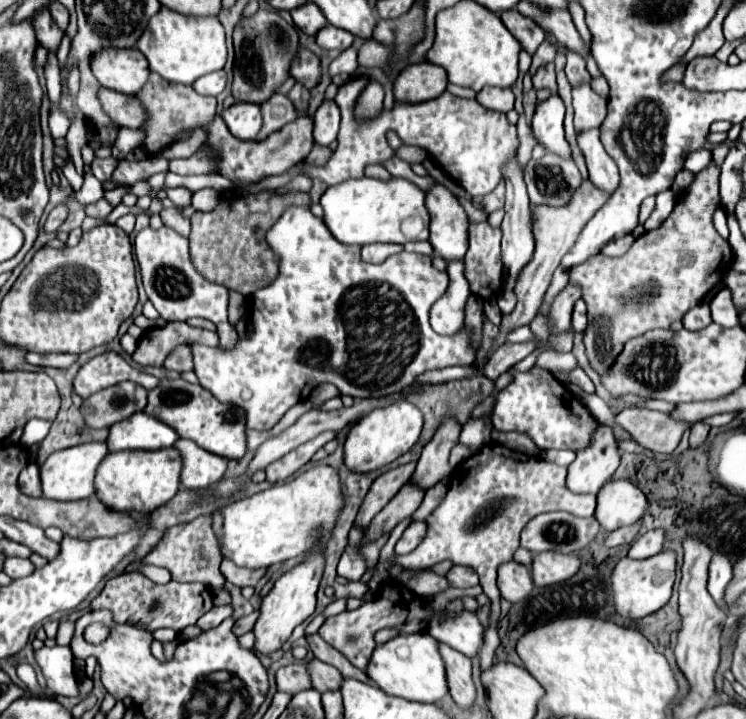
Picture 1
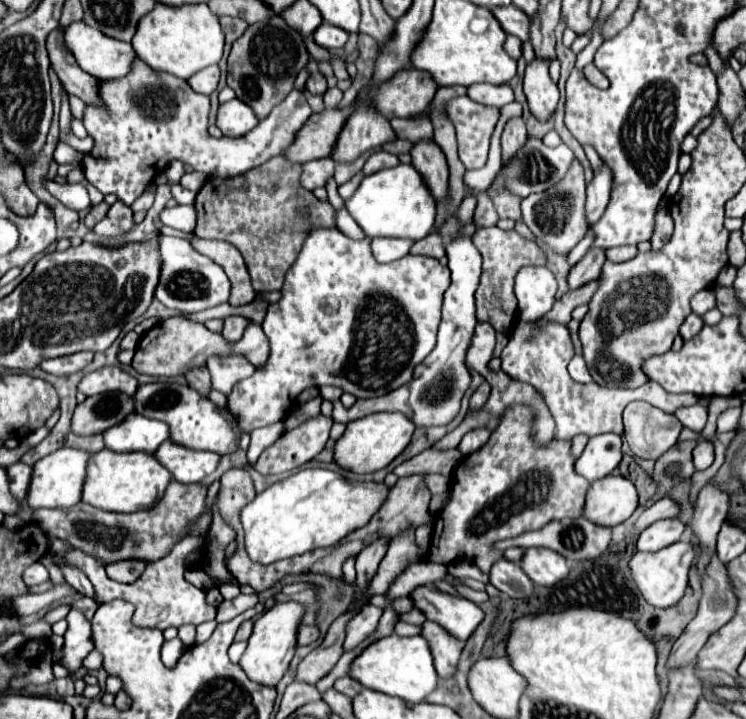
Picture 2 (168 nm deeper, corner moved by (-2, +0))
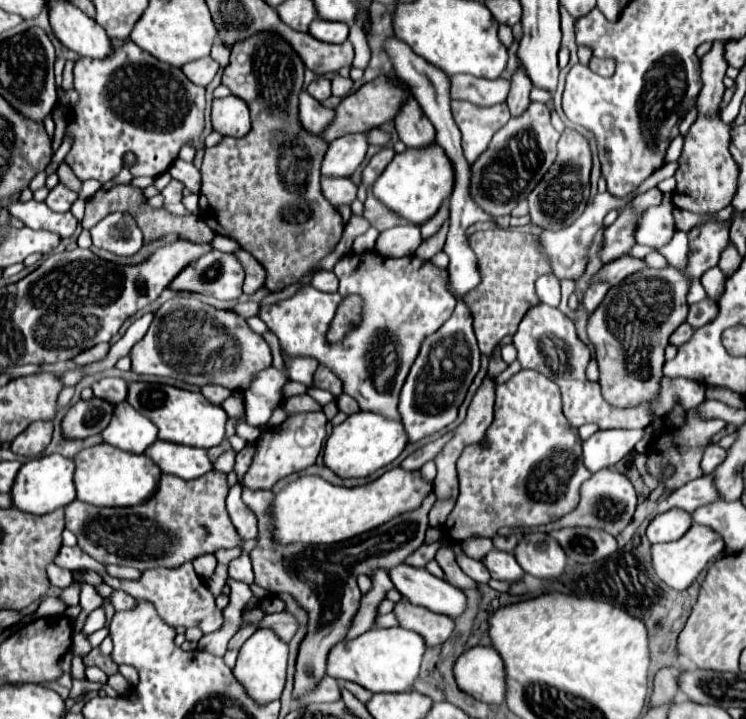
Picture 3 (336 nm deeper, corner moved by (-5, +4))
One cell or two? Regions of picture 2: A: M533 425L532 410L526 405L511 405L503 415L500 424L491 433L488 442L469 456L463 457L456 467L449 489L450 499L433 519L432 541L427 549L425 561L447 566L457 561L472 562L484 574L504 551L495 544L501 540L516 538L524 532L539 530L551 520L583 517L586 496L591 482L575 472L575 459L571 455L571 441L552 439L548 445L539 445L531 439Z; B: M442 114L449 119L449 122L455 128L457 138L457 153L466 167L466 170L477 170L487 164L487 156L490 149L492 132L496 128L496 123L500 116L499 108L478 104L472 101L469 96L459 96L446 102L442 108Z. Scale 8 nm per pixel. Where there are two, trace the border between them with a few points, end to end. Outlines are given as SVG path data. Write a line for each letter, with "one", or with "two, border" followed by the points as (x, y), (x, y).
A: one
B: one

